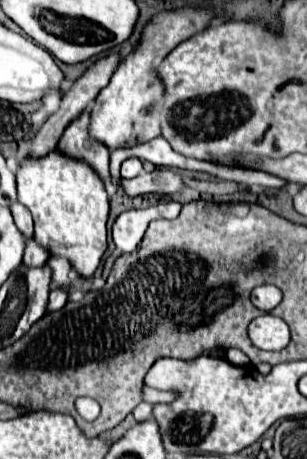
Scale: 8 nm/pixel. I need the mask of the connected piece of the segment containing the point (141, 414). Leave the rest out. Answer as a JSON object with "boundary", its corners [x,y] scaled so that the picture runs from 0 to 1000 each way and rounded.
{"boundary":[[[459,876],[459,880],[433,893],[433,906],[440,906],[446,919],[466,919],[466,915],[479,915],[479,911],[498,911],[498,880]]]}

